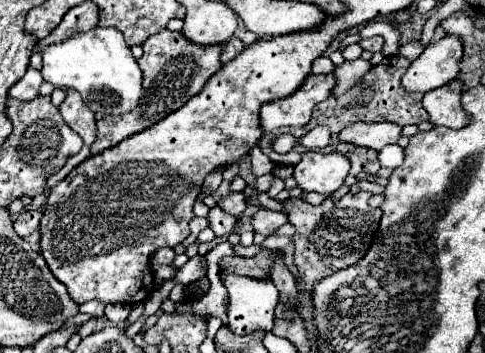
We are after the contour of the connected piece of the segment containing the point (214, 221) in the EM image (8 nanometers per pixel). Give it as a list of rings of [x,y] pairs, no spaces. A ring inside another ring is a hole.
[[[215,206],[215,208],[209,210],[207,220],[209,220],[209,228],[215,232],[215,236],[227,236],[227,234],[231,234],[233,228],[235,228],[235,222],[237,222],[235,216],[227,214],[219,206]]]

